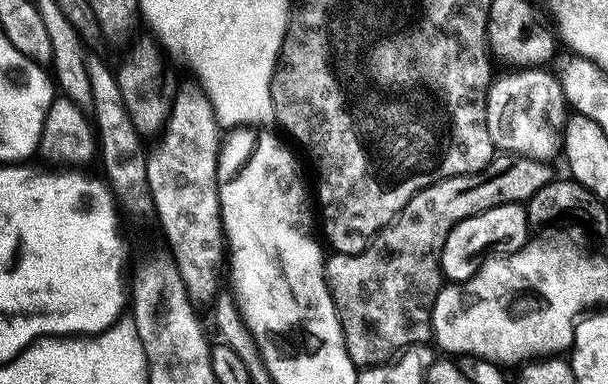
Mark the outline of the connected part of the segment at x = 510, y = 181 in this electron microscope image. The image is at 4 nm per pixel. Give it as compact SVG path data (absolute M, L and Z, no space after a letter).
M496 155L485 169L477 173L467 173L466 175L458 175L457 177L447 177L438 183L434 183L430 187L426 187L422 191L418 191L418 195L414 195L414 199L410 199L410 203L406 203L406 207L402 207L402 211L396 218L385 227L382 232L376 236L371 243L366 246L360 253L338 253L333 252L331 256L324 262L324 277L328 281L328 290L332 292L332 298L336 304L338 311L338 319L340 326L344 332L344 342L348 348L350 359L357 367L365 365L383 365L384 362L392 360L398 353L404 352L409 345L422 345L433 340L432 335L432 308L436 302L436 296L440 290L440 286L445 284L446 278L443 271L440 270L440 256L442 255L442 247L446 247L446 235L450 235L450 231L454 231L454 227L458 223L462 223L462 219L466 219L470 215L478 215L482 211L486 211L495 205L518 205L527 203L534 195L534 191L546 187L546 183L554 180L552 173L553 166L551 164L535 161L529 157L518 157L515 155Z

